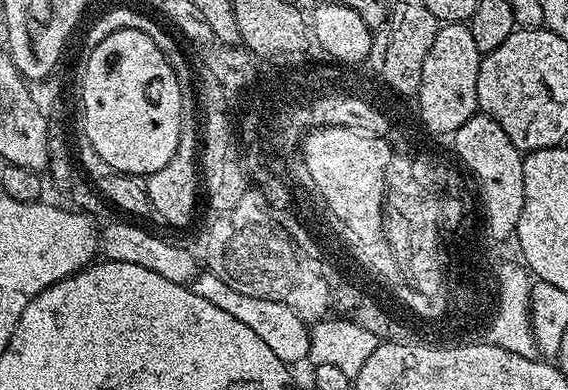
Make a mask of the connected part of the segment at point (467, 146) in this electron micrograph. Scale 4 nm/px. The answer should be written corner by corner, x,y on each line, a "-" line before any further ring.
476,114
453,133
455,140
454,155
458,163
463,164
475,175
477,189
487,199
488,215
491,215
492,232
496,236
507,235
515,223
515,217
521,216
521,206
525,206
525,174
523,173
524,153
509,142
509,134
493,122
493,118

